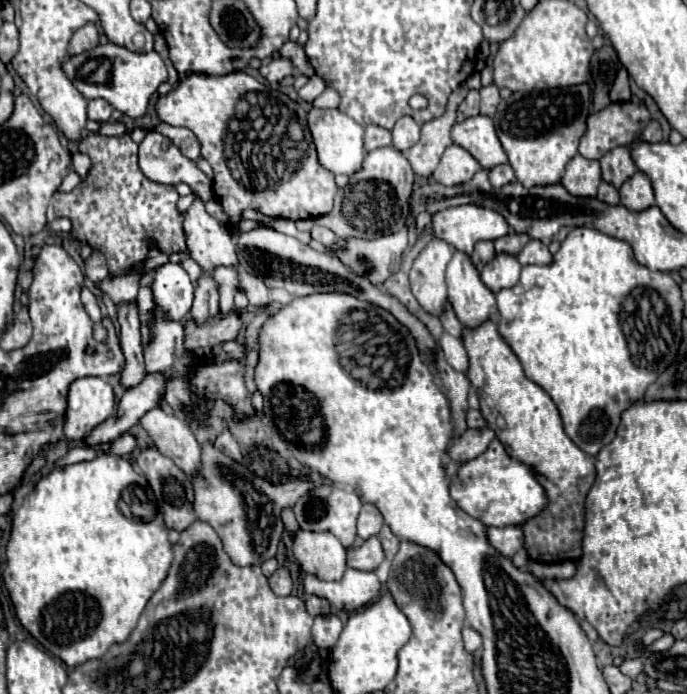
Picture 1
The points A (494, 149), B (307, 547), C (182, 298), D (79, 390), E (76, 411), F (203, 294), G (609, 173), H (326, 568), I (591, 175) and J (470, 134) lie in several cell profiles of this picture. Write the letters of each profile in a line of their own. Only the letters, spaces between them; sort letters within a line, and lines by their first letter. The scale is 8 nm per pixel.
A J
B H
C
D E
F
G
I

